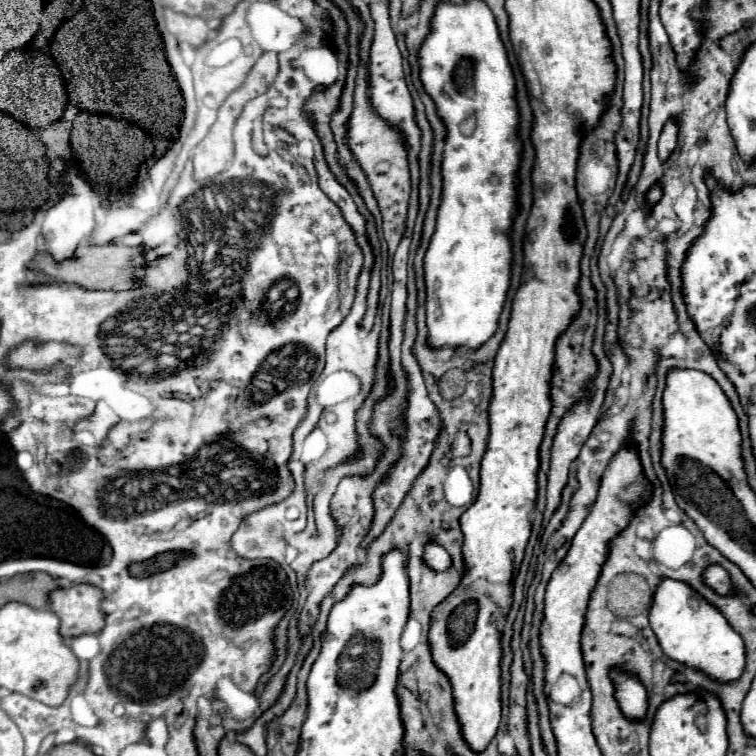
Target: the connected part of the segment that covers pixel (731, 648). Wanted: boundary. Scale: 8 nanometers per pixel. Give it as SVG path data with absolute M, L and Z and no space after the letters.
M663 579L653 595L649 621L663 653L669 659L701 669L719 681L735 681L741 677L745 667L745 647L741 635L735 633L715 605L709 605L699 593L693 593L689 583Z

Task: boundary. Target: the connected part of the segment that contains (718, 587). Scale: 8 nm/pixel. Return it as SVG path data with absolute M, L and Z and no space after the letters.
M711 565L711 567L703 573L703 577L705 577L707 585L711 585L711 587L713 587L717 593L721 593L721 595L729 595L729 593L735 591L733 585L731 585L731 579L729 579L729 575L727 575L727 571L725 571L721 565Z

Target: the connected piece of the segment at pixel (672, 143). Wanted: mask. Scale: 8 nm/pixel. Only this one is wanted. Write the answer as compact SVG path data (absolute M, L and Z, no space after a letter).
M669 119L665 123L665 129L663 129L661 139L659 139L659 159L661 159L661 163L665 163L671 157L671 153L677 149L677 135L679 135L677 119Z

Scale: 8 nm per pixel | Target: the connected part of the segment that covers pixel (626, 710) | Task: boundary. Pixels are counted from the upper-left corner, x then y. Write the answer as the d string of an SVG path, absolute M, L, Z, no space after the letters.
M617 669L611 671L611 677L613 677L615 687L617 687L615 695L617 695L617 701L619 701L623 715L629 719L645 717L645 713L647 713L647 691L645 691L645 687L637 679L633 679L633 677L617 671Z

